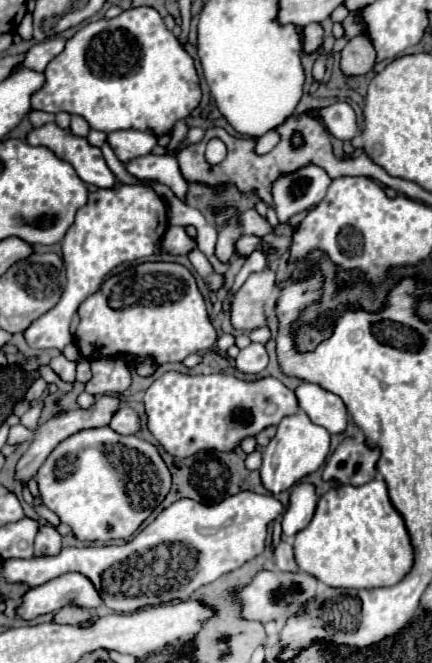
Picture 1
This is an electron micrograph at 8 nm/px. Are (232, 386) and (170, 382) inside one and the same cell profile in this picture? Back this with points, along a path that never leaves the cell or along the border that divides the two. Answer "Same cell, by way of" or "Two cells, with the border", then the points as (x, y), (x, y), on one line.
Same cell, by way of (206, 381), (172, 377)

